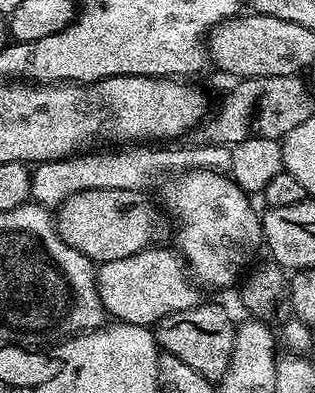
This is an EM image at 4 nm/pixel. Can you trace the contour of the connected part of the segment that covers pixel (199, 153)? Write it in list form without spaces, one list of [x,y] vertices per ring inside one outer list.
[[[200,145],[201,147],[177,147],[174,151],[137,151],[134,155],[85,155],[89,153],[78,153],[75,155],[70,155],[67,159],[52,159],[46,163],[36,164],[31,171],[31,193],[29,194],[30,200],[38,205],[44,205],[46,208],[53,209],[58,205],[65,203],[67,197],[71,197],[75,193],[83,193],[87,189],[131,189],[136,191],[138,189],[148,188],[148,183],[152,179],[157,179],[160,177],[164,171],[169,171],[168,173],[180,173],[182,171],[220,171],[222,173],[228,172],[229,162],[231,161],[231,155],[229,153],[229,147],[225,145]]]

